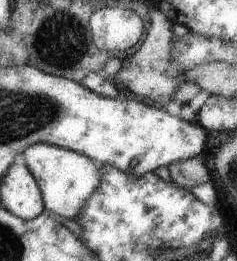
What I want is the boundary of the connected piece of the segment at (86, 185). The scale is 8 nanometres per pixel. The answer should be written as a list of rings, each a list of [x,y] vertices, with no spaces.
[[[38,142],[28,147],[23,153],[26,165],[42,189],[43,203],[46,211],[68,221],[79,218],[85,203],[97,191],[101,184],[101,165],[87,155],[54,147],[52,144]]]

